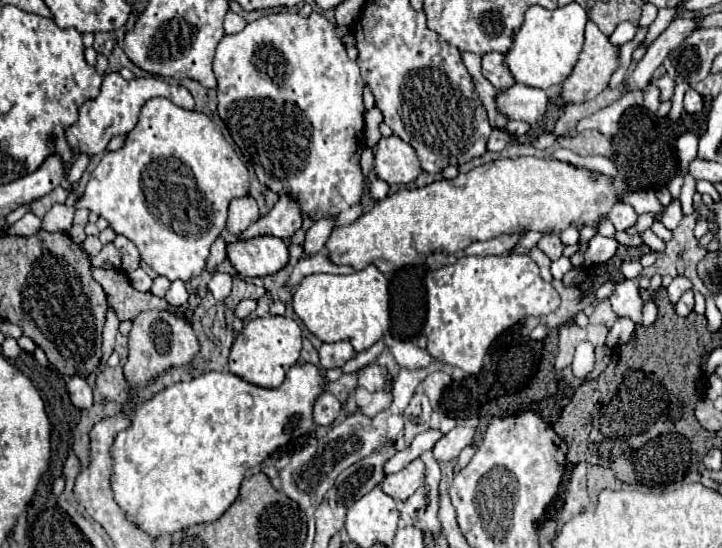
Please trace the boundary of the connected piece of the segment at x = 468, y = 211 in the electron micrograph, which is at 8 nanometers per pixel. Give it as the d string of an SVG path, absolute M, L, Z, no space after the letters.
M517 157L517 159L499 159L485 163L469 173L459 173L455 179L435 181L421 189L401 189L373 205L371 211L363 213L355 223L341 227L331 233L327 241L331 261L339 265L351 265L355 269L365 269L367 265L377 265L379 271L391 273L407 265L423 265L431 253L459 253L473 241L487 241L499 235L517 235L523 231L555 233L559 235L569 225L583 229L585 225L599 227L599 221L605 219L613 205L621 199L619 195L627 191L623 179L613 179L589 169L581 169L557 159L539 159L539 157Z

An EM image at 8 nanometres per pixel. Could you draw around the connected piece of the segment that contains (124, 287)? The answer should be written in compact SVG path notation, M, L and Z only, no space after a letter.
M91 265L93 279L105 289L107 303L119 317L119 321L133 321L141 311L155 309L155 311L169 311L165 299L155 297L153 293L137 291L127 275L121 269L101 269Z

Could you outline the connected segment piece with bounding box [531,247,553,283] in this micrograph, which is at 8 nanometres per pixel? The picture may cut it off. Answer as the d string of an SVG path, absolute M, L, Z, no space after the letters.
M537 247L531 251L531 257L537 261L537 265L540 269L540 275L543 280L551 283L551 281L553 281L551 271L549 271L549 267L551 267L551 259L549 259L541 249L537 249Z

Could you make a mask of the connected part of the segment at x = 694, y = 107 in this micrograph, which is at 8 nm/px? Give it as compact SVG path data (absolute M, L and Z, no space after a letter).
M689 89L689 91L685 93L683 105L685 105L685 111L687 111L687 113L699 113L699 111L703 109L703 99L701 99L701 95L699 95L695 89Z

